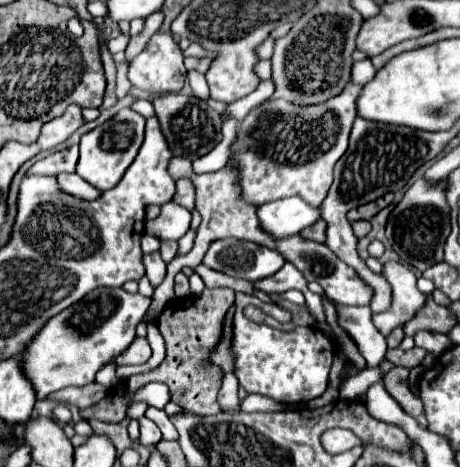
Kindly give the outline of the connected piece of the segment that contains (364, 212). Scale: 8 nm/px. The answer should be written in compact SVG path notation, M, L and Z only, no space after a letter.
M389 193L389 195L381 197L379 201L371 201L371 203L367 203L367 205L361 205L361 207L349 211L347 219L349 219L349 221L355 221L355 219L357 219L357 221L359 221L359 219L371 219L371 217L375 217L381 209L385 209L385 207L391 205L391 203L393 203L393 195Z

